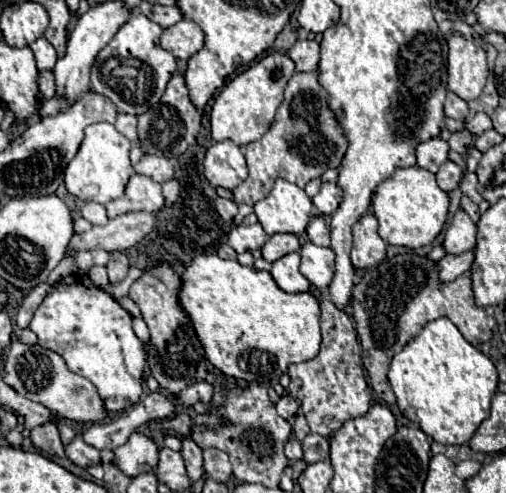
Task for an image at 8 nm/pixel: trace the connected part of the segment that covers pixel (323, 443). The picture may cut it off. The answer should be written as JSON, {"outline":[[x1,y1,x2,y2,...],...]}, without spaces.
{"outline":[[306,435,306,439,302,441,302,451,304,451,302,459,306,463,326,461,328,453,330,453,330,443,322,435]]}

